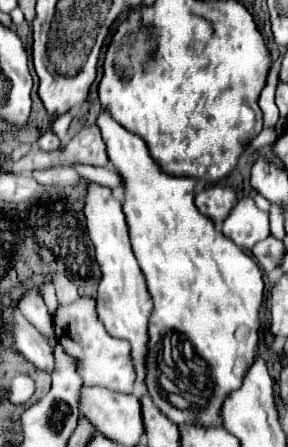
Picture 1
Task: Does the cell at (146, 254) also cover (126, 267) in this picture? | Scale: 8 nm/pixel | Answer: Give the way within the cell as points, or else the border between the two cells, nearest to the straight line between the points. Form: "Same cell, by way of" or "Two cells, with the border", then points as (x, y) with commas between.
Two cells, with the border (122, 201), (132, 250), (145, 276), (154, 305), (148, 326), (148, 344)

